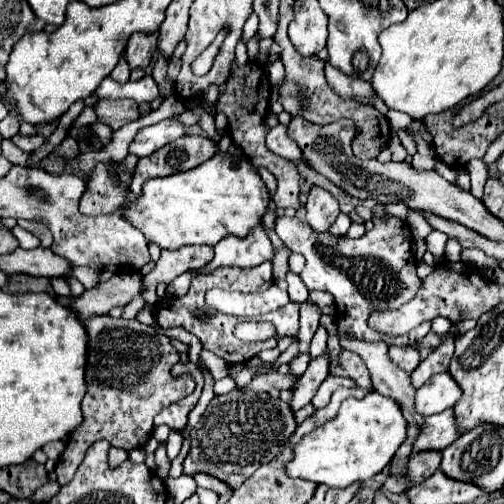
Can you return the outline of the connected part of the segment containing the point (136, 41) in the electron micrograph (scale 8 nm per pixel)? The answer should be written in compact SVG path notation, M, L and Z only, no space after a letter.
M137 32L129 38L129 44L125 48L125 60L131 70L137 70L137 68L145 70L155 50L157 50L157 32L153 36L145 36Z

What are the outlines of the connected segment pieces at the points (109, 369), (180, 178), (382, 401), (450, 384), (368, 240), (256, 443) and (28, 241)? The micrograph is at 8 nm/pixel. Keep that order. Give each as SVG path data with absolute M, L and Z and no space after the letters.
M93 316L85 320L85 328L89 334L89 366L87 366L87 394L83 398L83 424L71 434L65 452L57 460L57 482L61 486L69 484L75 476L75 470L83 462L89 446L97 440L109 440L111 446L133 450L143 448L147 440L153 436L153 418L169 404L185 398L189 392L173 392L181 382L171 376L173 364L179 362L179 352L173 348L171 338L165 334L159 334L155 326L147 326L135 320L123 320L123 318L111 318L105 316Z
M217 152L193 170L147 180L141 198L129 204L125 216L149 242L177 250L181 246L215 246L225 236L243 238L261 224L269 204L271 192L249 160L233 162L231 154Z
M373 390L363 398L343 400L337 418L303 436L301 444L295 448L295 458L289 464L287 474L333 488L347 488L353 482L365 482L379 474L391 462L405 438L407 422L399 402Z
M449 372L431 376L421 390L417 390L417 412L423 416L439 414L457 404L461 398L459 384L449 376Z
M381 204L375 208L373 226L369 232L365 232L357 240L349 240L345 236L325 236L313 232L307 224L299 222L295 216L277 216L275 232L285 242L289 250L295 250L305 256L305 268L301 272L301 278L309 290L323 290L333 294L335 306L337 306L337 318L339 318L339 340L343 336L353 336L357 340L365 342L385 342L385 344L397 344L397 346L411 346L419 344L425 334L431 330L431 324L425 322L421 328L413 330L409 336L401 338L387 338L379 332L367 328L367 318L373 310L385 310L385 308L399 308L405 304L405 300L411 300L417 294L417 288L421 288L421 278L415 272L415 260L411 256L411 228L405 220L399 220L397 216L391 216L385 212Z
M239 390L215 396L199 424L191 430L191 448L183 470L185 474L207 472L231 484L231 488L239 488L259 466L281 454L295 428L297 422L291 406L279 398Z
M15 226L15 228L13 228L13 234L17 236L19 244L21 244L25 250L31 250L31 248L37 248L37 246L39 246L39 240L37 240L31 232L23 230L21 226Z

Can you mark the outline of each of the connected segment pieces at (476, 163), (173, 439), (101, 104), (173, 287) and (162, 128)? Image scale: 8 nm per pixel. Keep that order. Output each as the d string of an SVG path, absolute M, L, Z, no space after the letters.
M475 158L467 164L467 170L471 174L471 194L481 199L484 194L485 180L487 180L489 166L485 164L483 158Z
M171 430L169 438L167 438L167 458L169 458L169 462L173 462L177 458L179 450L181 450L181 432Z
M99 100L97 102L97 114L107 116L107 124L113 130L119 130L127 122L133 122L141 116L137 102L133 100Z
M193 271L185 272L169 283L166 287L168 296L183 297L189 290L191 278L195 275Z
M167 118L155 126L141 128L137 132L137 136L133 138L133 142L129 144L129 154L135 154L137 158L145 158L145 156L157 152L159 148L163 148L165 144L177 140L183 134L185 134L183 124L179 124L173 118Z

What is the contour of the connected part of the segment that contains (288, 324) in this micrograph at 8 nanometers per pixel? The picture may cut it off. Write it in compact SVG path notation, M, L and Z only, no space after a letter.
M289 302L287 306L281 308L281 312L269 312L263 318L267 322L271 322L279 330L277 336L295 334L297 332L297 324L299 324L299 308L301 308L299 302Z

